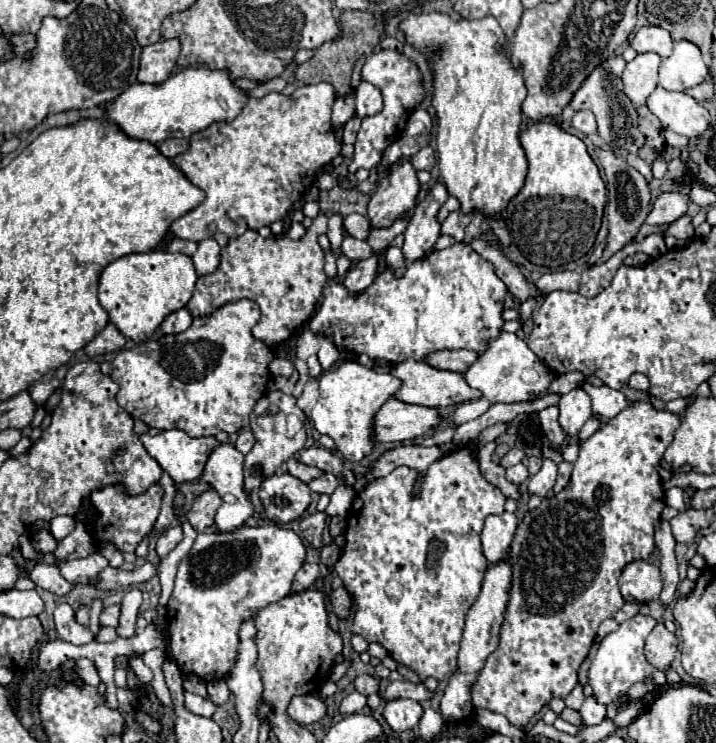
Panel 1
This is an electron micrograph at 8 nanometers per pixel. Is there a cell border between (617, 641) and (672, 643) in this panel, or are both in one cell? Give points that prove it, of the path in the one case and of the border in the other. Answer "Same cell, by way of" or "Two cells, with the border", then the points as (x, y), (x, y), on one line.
Two cells, with the border (657, 623), (648, 636), (644, 652), (650, 664), (656, 665), (656, 668), (659, 669), (668, 669)

